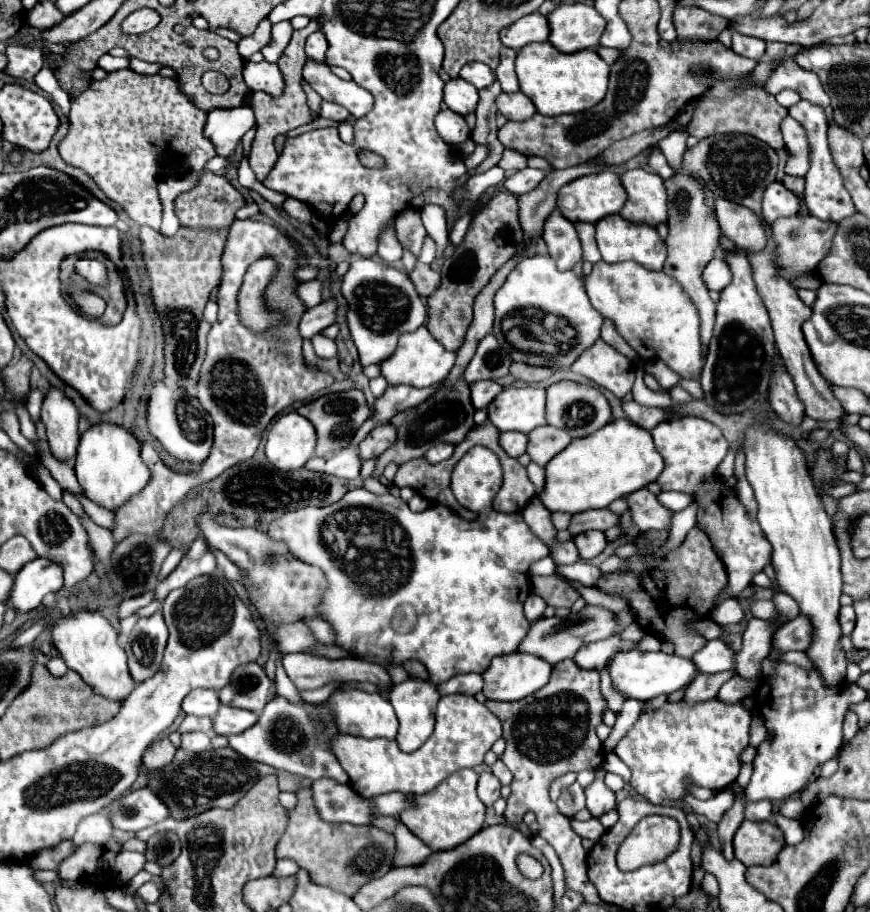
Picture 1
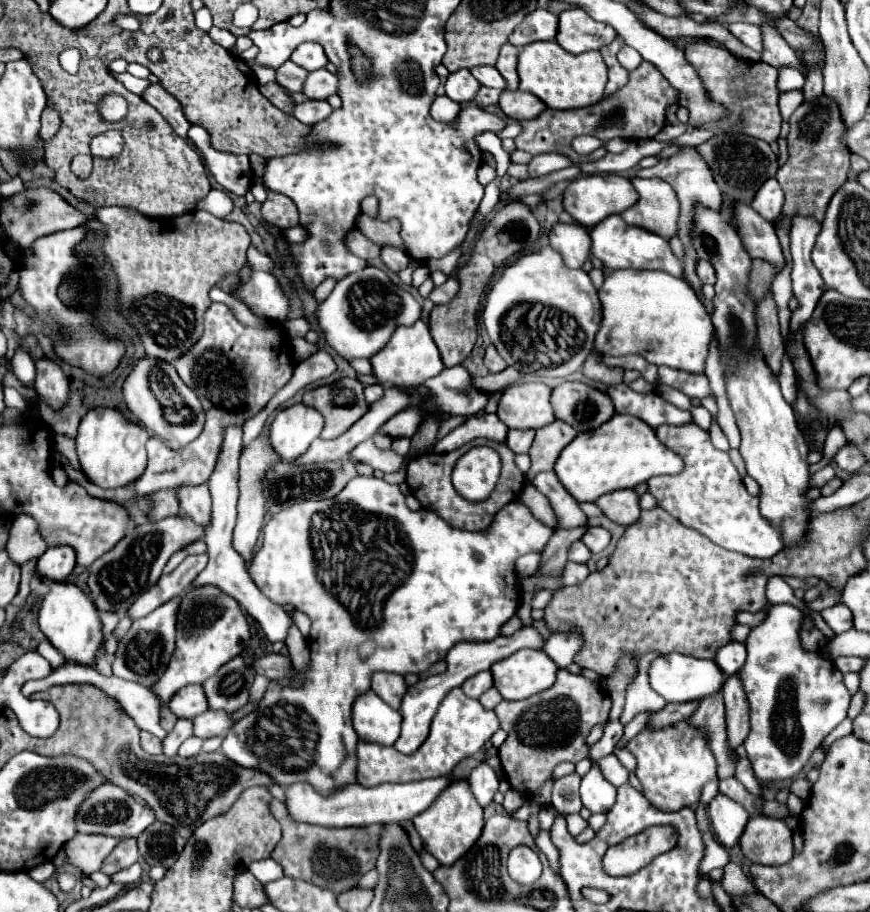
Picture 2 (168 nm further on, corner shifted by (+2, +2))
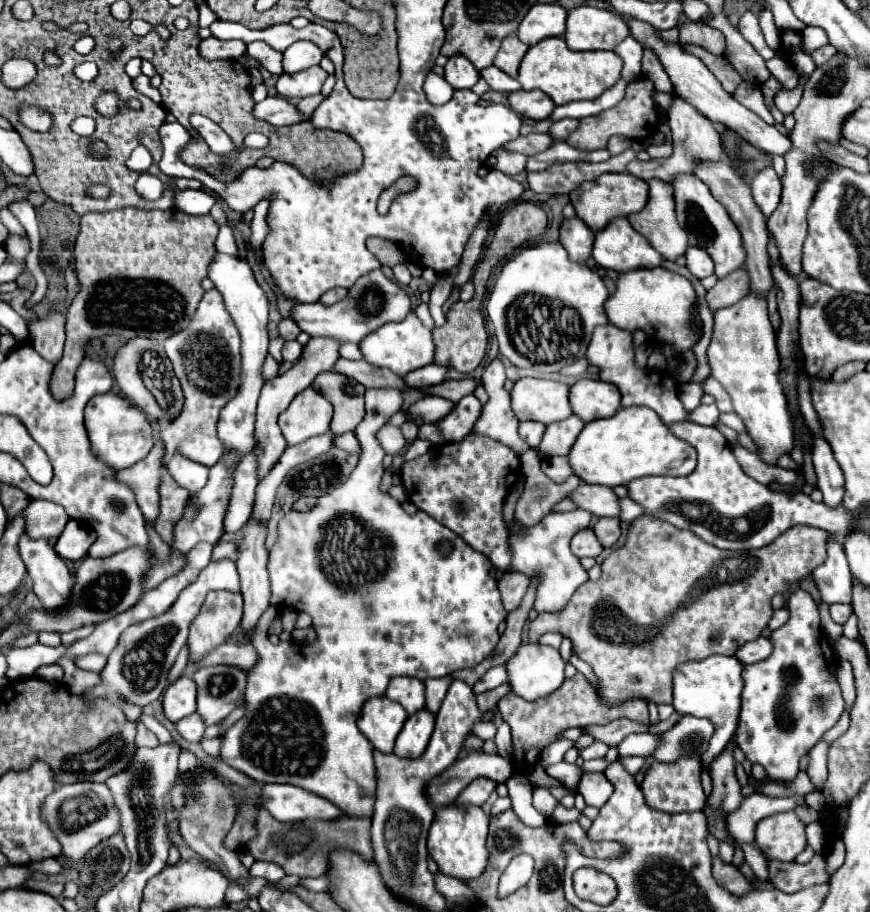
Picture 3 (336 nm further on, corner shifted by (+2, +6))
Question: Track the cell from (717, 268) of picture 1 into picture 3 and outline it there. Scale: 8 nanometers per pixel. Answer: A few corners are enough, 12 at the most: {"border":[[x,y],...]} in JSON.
{"border":[[691,246],[685,252],[695,278],[713,274],[713,260],[705,250]]}

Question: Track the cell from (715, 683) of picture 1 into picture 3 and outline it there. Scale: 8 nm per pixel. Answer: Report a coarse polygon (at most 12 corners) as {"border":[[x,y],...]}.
{"border":[[615,720],[587,726],[583,734],[607,746],[617,746],[633,732],[647,732],[649,724]]}

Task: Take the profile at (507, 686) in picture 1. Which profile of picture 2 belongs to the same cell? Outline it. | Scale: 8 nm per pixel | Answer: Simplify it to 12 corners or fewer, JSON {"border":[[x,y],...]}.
{"border":[[519,650],[491,666],[505,700],[525,700],[555,682],[557,664]]}

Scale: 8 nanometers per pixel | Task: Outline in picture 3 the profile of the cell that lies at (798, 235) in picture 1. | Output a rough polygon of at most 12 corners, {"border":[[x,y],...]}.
{"border":[[739,268],[705,292],[711,312],[739,302],[749,274]]}

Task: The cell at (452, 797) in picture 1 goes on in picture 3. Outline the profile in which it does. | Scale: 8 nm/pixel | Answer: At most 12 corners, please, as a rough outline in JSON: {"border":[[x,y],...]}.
{"border":[[443,806],[429,830],[441,874],[471,880],[489,862],[489,816]]}

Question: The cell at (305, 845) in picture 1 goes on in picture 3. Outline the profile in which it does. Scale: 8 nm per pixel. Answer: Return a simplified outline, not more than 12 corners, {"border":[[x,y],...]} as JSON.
{"border":[[259,808],[255,860],[299,878],[325,876],[327,852],[373,858],[371,820],[277,822]]}

